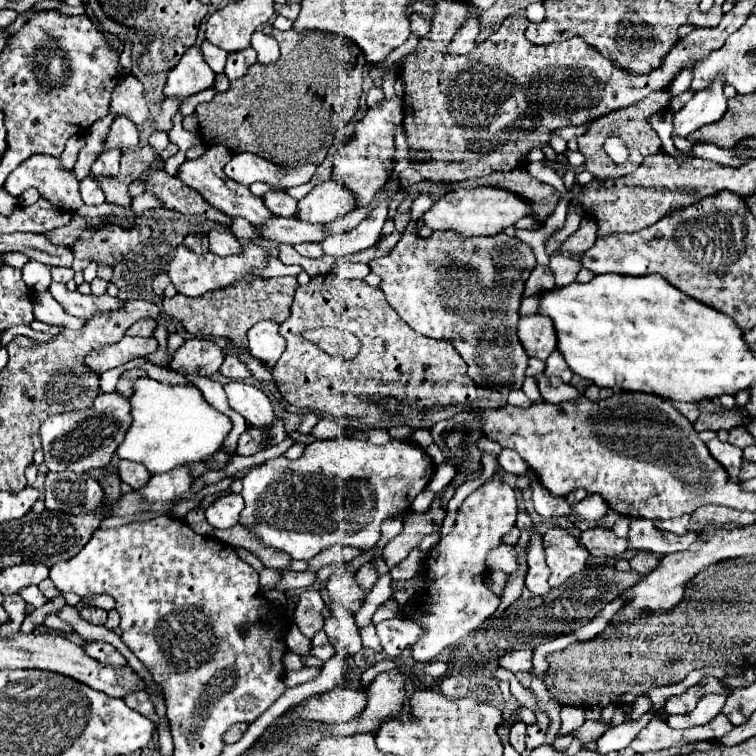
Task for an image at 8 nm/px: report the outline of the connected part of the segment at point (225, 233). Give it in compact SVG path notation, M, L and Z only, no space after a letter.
M215 224L213 230L207 234L207 238L209 238L209 250L213 254L229 254L241 248L239 240L231 232L231 226L225 224Z

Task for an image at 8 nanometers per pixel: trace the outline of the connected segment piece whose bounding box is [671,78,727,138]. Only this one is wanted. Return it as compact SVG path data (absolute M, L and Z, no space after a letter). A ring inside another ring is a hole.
M717 78L709 88L695 92L695 96L693 96L679 112L675 112L675 116L673 116L673 134L671 134L671 138L675 138L675 136L687 138L687 136L689 136L691 132L695 132L697 128L721 120L721 116L725 114L725 110L727 110L727 98L723 96L723 80Z

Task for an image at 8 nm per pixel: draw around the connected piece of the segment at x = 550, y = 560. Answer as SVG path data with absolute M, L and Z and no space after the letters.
M551 528L543 536L547 566L551 568L549 584L555 588L563 584L569 576L579 574L585 568L589 552L581 546L579 538L567 528Z

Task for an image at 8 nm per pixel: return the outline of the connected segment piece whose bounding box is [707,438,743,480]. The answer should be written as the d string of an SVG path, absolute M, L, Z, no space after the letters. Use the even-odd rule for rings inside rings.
M711 440L711 442L707 442L707 448L709 448L709 452L721 462L721 464L725 464L727 466L727 470L729 470L729 474L733 476L733 480L737 480L737 468L739 468L739 464L741 464L741 448L737 448L737 446L731 446L729 442L721 442L721 440Z

